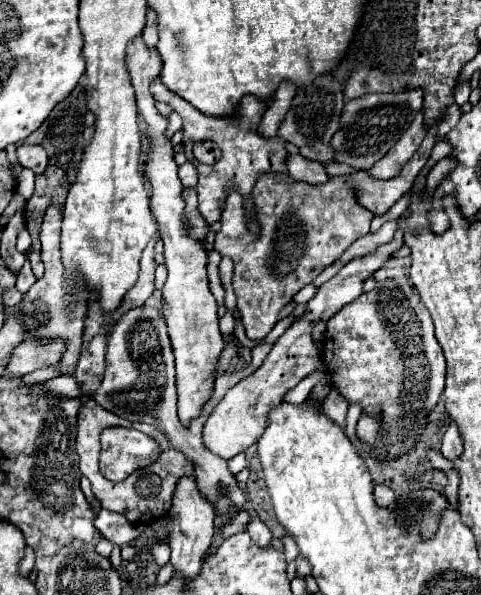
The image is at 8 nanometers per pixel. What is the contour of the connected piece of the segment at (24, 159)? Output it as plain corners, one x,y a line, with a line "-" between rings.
19,144
17,146
17,156
19,156
19,164
23,168
33,170
35,174
43,174
47,164
49,164
49,156
43,150
43,146
29,146
29,144

